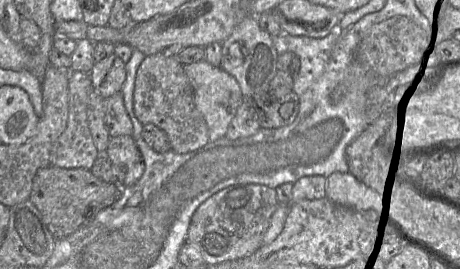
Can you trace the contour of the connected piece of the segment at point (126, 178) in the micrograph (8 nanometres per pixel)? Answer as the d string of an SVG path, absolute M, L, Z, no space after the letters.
M132 135L110 137L106 152L100 154L106 154L109 157L117 176L116 184L119 184L121 187L135 184L144 173L144 161Z

